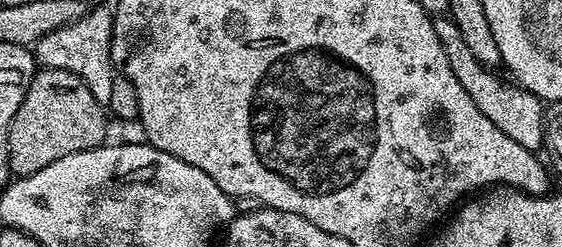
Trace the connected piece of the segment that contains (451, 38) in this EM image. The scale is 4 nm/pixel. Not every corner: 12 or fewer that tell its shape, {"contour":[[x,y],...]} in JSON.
{"contour":[[449,17],[434,20],[453,77],[517,145],[538,152],[544,100],[486,67]]}

